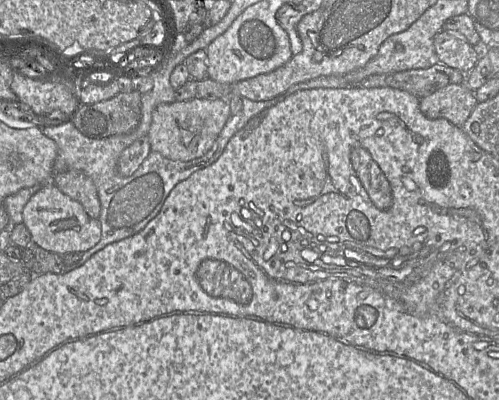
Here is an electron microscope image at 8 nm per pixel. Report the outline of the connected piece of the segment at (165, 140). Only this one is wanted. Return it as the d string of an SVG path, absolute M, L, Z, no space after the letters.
M194 98L189 101L160 103L152 113L147 134L151 151L174 161L191 161L211 149L230 116L227 99Z

